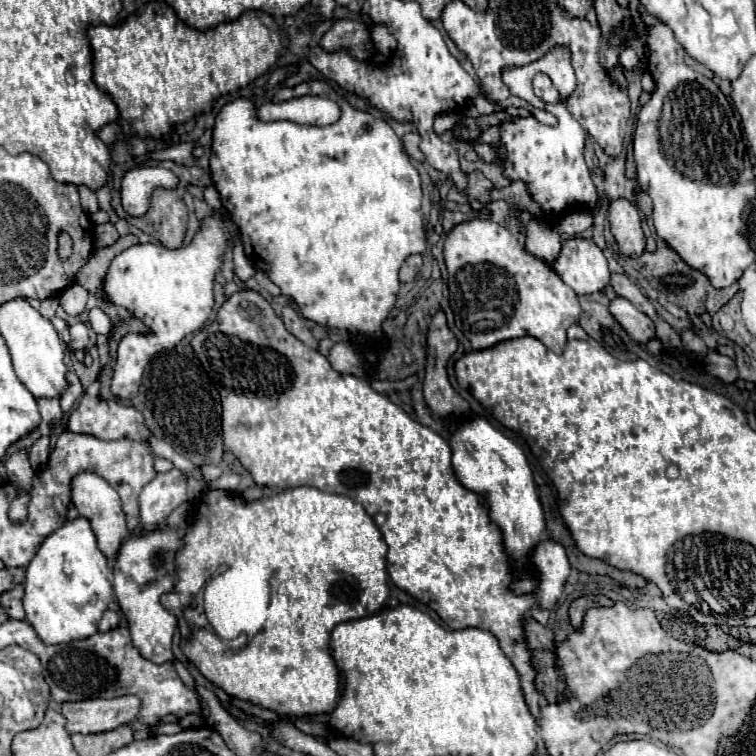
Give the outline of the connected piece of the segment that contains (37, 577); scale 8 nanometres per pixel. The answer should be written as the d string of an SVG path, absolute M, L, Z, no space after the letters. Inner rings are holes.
M85 517L65 521L39 547L27 567L23 607L25 617L47 645L87 639L97 633L97 625L113 601L107 557L97 549L95 535Z

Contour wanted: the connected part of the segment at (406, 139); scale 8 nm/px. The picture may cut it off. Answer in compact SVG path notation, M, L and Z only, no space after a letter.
M407 133L407 135L403 135L403 147L405 147L407 155L411 159L415 159L415 161L423 161L425 159L423 153L419 151L419 141L421 141L419 133Z

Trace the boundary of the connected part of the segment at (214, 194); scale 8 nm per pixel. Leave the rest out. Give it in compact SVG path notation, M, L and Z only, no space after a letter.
M213 185L205 187L204 200L213 210L217 210L222 207L220 195Z

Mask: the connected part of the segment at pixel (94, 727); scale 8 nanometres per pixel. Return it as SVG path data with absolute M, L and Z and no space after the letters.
M131 695L113 699L85 699L63 703L69 733L101 733L127 725L139 713L139 699Z

